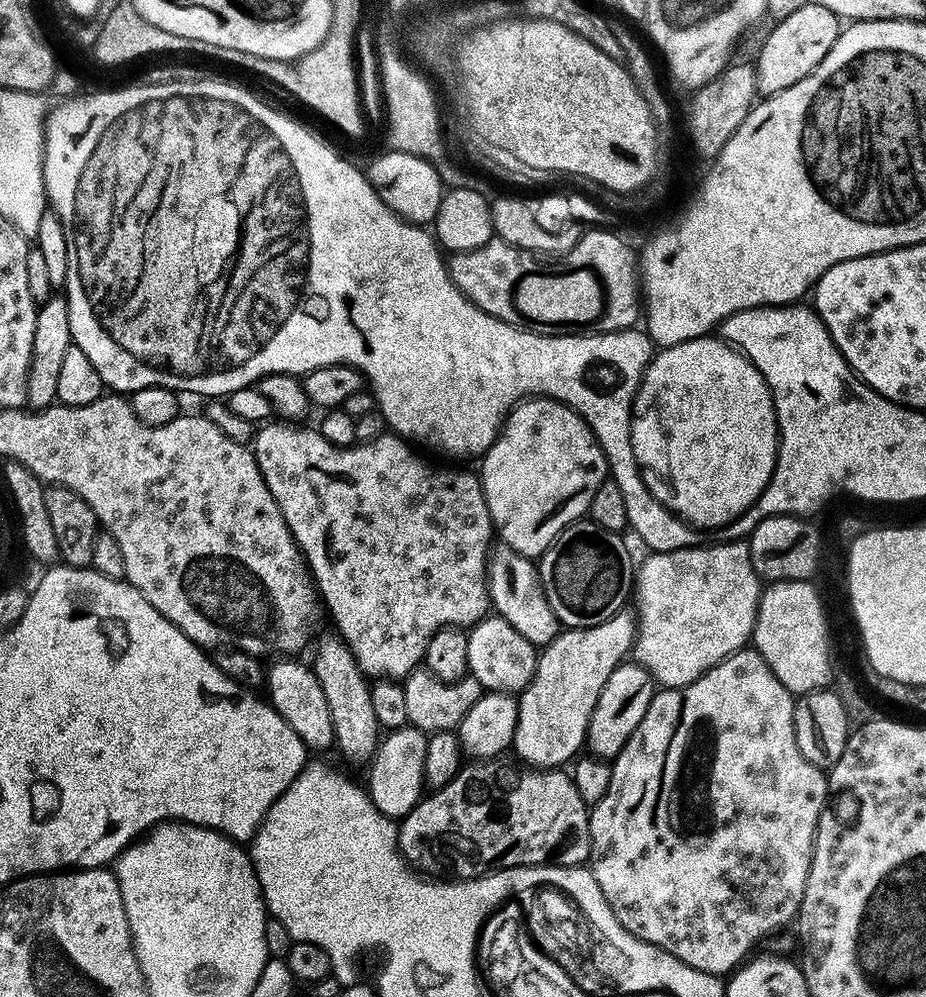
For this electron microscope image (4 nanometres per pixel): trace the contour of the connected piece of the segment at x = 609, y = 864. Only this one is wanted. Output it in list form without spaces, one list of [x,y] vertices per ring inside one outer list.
[[[745,646],[738,652],[730,653],[722,663],[711,668],[709,672],[701,674],[693,684],[687,684],[681,688],[664,688],[657,691],[656,695],[652,697],[650,706],[646,710],[646,718],[642,718],[642,722],[638,722],[638,730],[634,730],[634,734],[630,734],[626,746],[616,755],[615,760],[611,761],[612,773],[610,774],[609,789],[606,790],[605,796],[598,803],[591,805],[588,818],[588,829],[592,839],[592,855],[590,857],[592,873],[598,882],[598,886],[602,886],[602,894],[606,898],[606,902],[610,902],[610,910],[614,910],[614,918],[618,918],[620,925],[630,934],[634,934],[634,938],[666,950],[674,958],[678,958],[686,966],[690,966],[694,970],[702,970],[711,976],[723,977],[725,974],[735,972],[749,959],[750,953],[748,951],[755,944],[762,943],[767,936],[774,935],[779,928],[784,928],[791,920],[793,923],[797,919],[800,903],[806,890],[806,878],[810,874],[810,866],[812,865],[812,851],[816,845],[816,827],[820,821],[822,810],[827,805],[830,793],[825,769],[814,766],[814,762],[810,762],[806,758],[806,754],[802,754],[802,750],[798,750],[798,738],[794,738],[795,709],[796,700],[794,699],[794,694],[786,686],[782,686],[782,682],[778,682],[774,670],[770,670],[766,658],[762,658],[762,654],[752,646]]]

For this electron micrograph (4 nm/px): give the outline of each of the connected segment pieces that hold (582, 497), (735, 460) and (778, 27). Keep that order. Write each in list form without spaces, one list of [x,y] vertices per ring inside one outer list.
[[[547,398],[520,401],[505,416],[499,436],[479,464],[495,535],[529,558],[543,556],[563,528],[581,519],[595,491],[609,479],[604,452],[587,422],[573,408]]]
[[[712,334],[661,347],[653,355],[647,370],[644,371],[644,376],[640,379],[636,401],[632,404],[632,431],[635,443],[639,445],[636,461],[640,463],[641,476],[646,482],[647,489],[681,520],[687,520],[689,524],[700,530],[705,530],[704,528],[719,530],[731,520],[743,516],[744,511],[762,494],[762,490],[766,490],[772,472],[776,469],[776,453],[780,451],[780,427],[776,424],[776,407],[768,384],[739,348]]]
[[[805,2],[794,10],[794,14],[781,16],[773,24],[776,25],[769,30],[754,59],[756,90],[765,97],[794,86],[794,82],[802,82],[802,78],[813,72],[826,54],[830,54],[830,46],[834,46],[842,31],[841,17],[826,10],[826,6],[819,2]]]

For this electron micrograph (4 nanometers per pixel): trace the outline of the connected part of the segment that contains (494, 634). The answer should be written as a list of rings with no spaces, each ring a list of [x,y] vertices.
[[[489,614],[473,625],[468,631],[467,666],[468,673],[485,691],[504,692],[508,695],[523,692],[533,678],[537,668],[537,647],[518,634],[505,619],[498,614]]]

